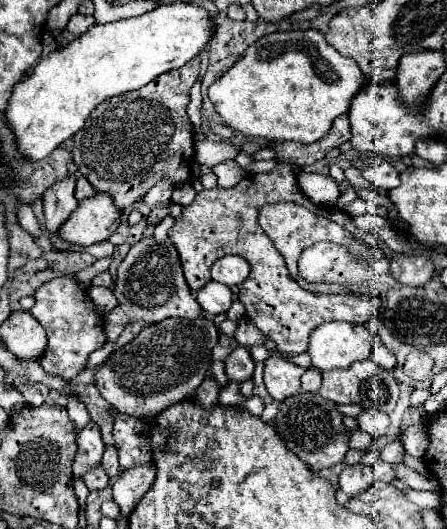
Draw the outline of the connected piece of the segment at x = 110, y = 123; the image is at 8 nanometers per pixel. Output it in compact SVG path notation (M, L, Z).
M197 55L181 69L167 71L159 79L151 81L147 87L139 91L127 91L127 95L119 95L101 103L91 119L87 119L85 127L75 133L73 137L73 161L79 173L95 187L97 193L107 193L115 201L119 209L129 209L133 203L141 201L143 195L159 181L171 179L173 187L181 187L191 181L193 177L193 159L195 159L195 141L193 141L193 123L187 115L189 105L189 89L199 77L201 71L201 57Z

